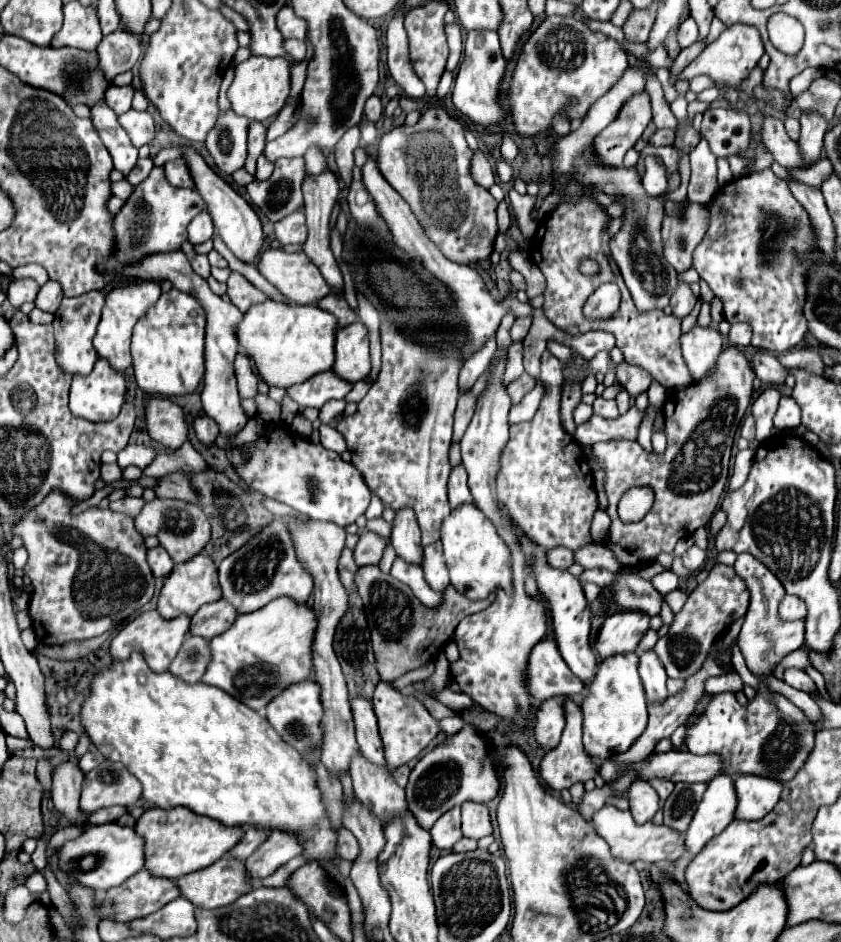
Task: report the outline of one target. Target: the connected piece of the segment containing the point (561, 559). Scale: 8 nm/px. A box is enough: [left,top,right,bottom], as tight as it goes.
[548,549,574,569]

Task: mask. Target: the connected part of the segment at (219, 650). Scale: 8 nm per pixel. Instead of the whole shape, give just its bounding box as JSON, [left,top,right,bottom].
[200,597,314,711]

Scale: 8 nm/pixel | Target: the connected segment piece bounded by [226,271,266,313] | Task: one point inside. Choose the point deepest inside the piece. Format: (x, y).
(242, 293)

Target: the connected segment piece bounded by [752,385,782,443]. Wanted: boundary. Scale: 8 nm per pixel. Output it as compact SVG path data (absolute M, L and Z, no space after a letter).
M768 387L760 393L760 397L752 403L752 415L756 421L756 439L762 443L772 435L772 417L778 409L780 401L780 391L778 387Z

